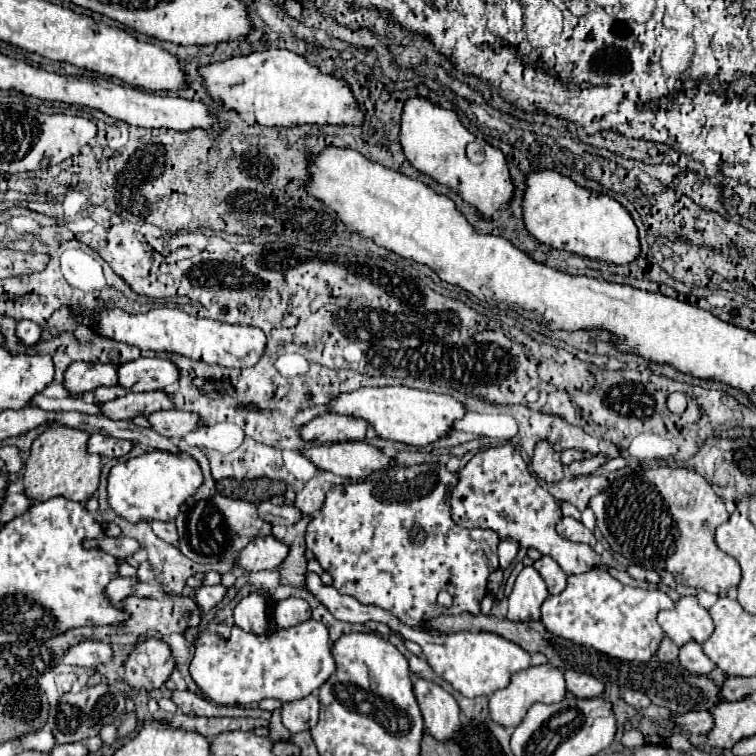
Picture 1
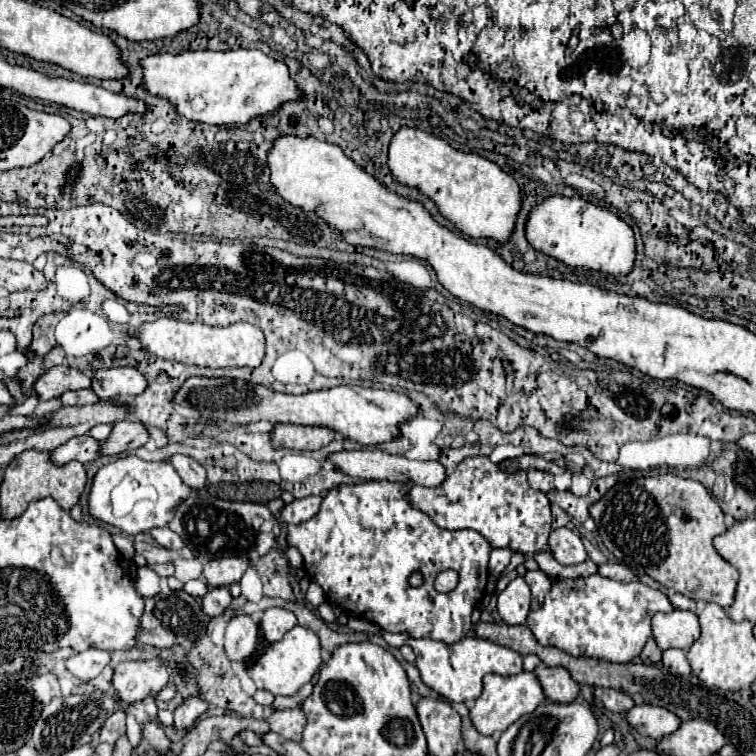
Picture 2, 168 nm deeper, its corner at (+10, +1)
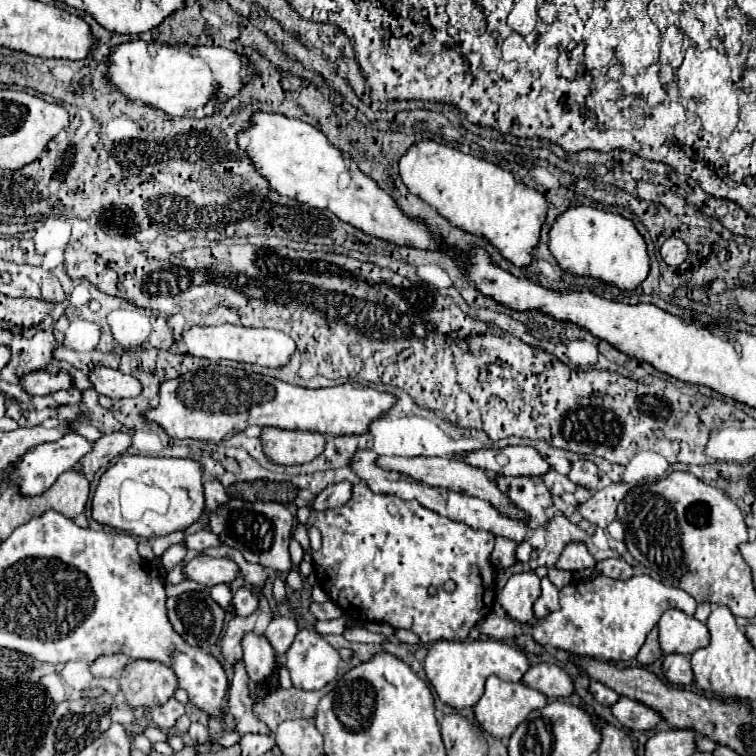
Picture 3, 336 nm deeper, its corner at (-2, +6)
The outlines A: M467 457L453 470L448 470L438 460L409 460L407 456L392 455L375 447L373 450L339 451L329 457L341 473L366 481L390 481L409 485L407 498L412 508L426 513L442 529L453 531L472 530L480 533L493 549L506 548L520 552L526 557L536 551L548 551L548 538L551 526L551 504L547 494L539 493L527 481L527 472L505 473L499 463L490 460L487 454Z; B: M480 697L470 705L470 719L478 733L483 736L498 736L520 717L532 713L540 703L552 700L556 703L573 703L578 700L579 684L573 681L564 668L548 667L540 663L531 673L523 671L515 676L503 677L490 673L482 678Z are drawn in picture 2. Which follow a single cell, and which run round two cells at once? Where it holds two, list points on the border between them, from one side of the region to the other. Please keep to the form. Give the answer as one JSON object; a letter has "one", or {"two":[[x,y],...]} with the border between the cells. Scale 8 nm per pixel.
{"A":{"two":[[448,470],[446,478],[437,486],[429,487],[421,484],[411,484],[409,486]]},"B":{"two":[[533,672],[540,686],[546,700]]}}

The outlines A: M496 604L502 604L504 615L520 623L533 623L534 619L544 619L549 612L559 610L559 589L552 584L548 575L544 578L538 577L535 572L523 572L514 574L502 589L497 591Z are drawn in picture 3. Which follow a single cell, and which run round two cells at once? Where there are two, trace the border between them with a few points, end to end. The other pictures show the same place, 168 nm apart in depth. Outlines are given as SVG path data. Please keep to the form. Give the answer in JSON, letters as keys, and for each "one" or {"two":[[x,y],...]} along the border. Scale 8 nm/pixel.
{"A":{"two":[[541,578],[540,593],[533,602],[532,607],[535,618]]}}

